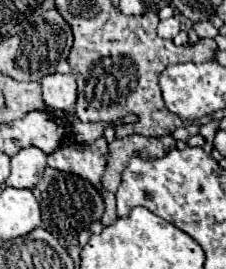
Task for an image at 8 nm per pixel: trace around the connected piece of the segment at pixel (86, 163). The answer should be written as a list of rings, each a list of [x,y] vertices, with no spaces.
[[[68,138],[62,148],[58,148],[54,154],[48,154],[48,166],[76,174],[92,182],[92,186],[98,192],[102,192],[100,178],[106,168],[106,158],[108,158],[108,144],[104,138],[98,138],[90,148],[84,148]]]

